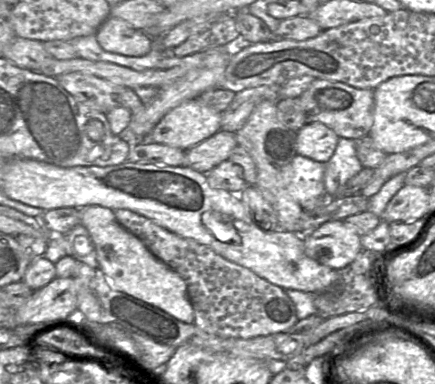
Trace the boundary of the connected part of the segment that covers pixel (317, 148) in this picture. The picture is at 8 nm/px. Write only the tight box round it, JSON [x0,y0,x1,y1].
[296,122,339,163]

